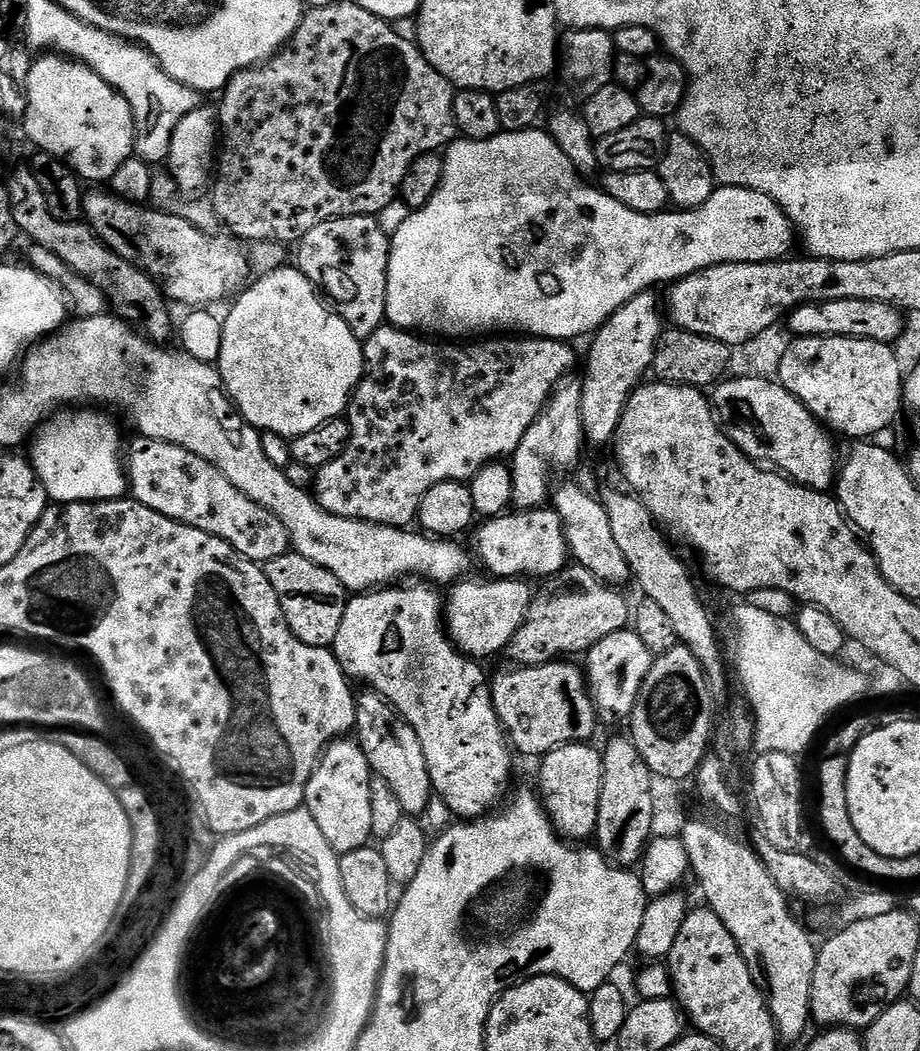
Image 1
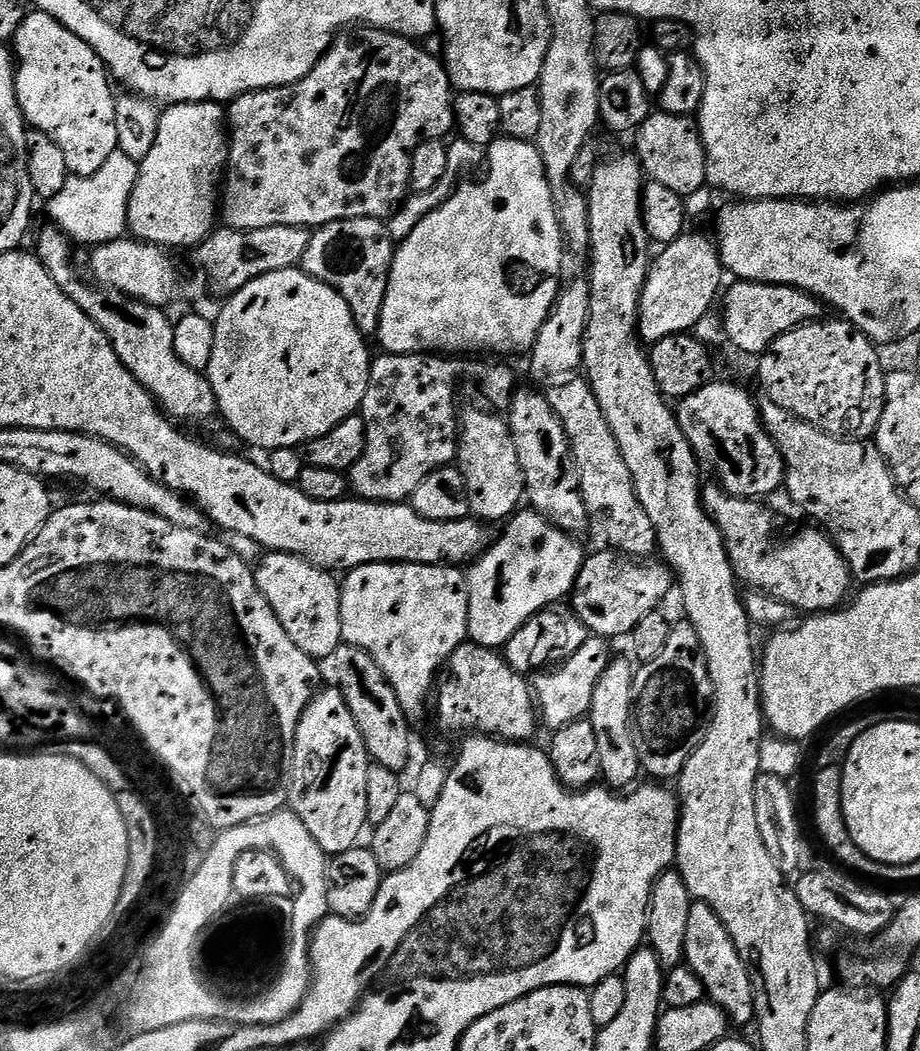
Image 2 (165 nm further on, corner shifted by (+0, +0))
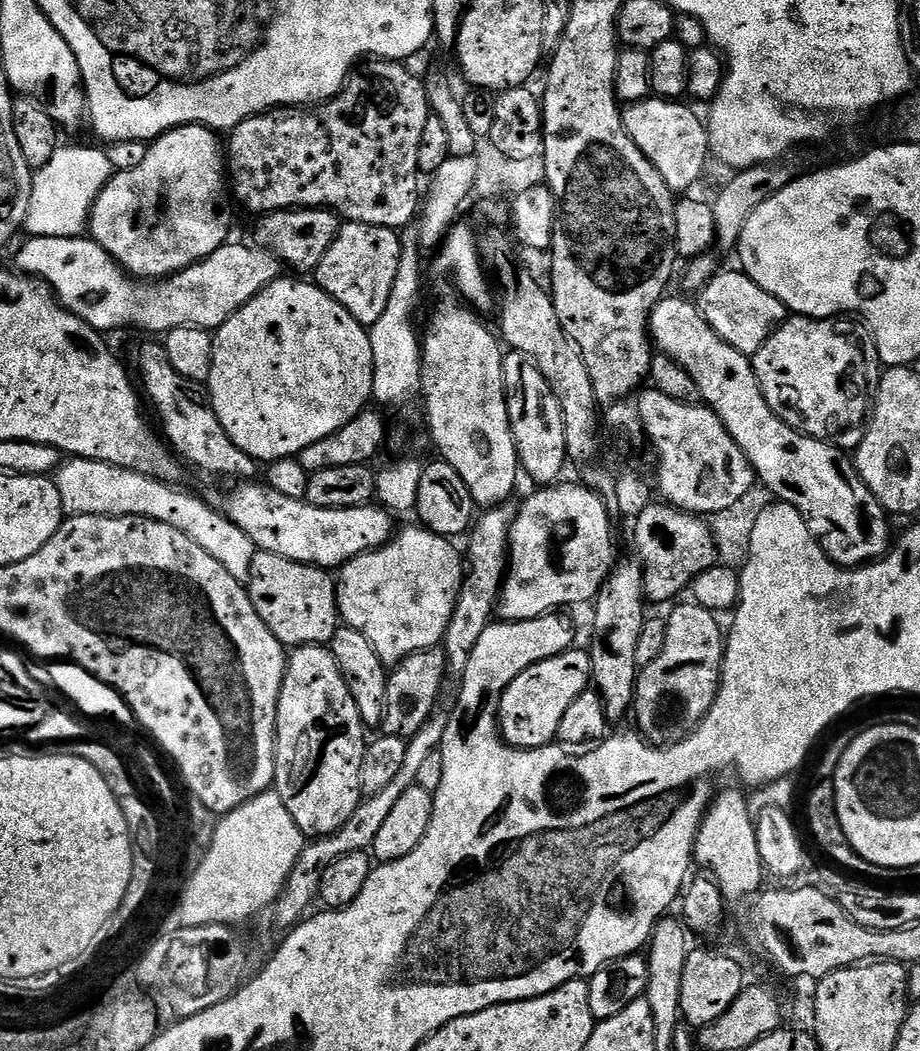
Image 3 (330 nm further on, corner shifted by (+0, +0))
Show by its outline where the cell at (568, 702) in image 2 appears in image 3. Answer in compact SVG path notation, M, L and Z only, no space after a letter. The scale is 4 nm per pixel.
M579 646L567 648L562 654L539 660L534 666L522 670L510 686L500 695L500 705L496 711L496 718L500 721L500 739L510 748L541 748L553 743L558 734L558 726L562 722L566 709L578 698L578 694L589 691L592 684L592 658L587 651Z

